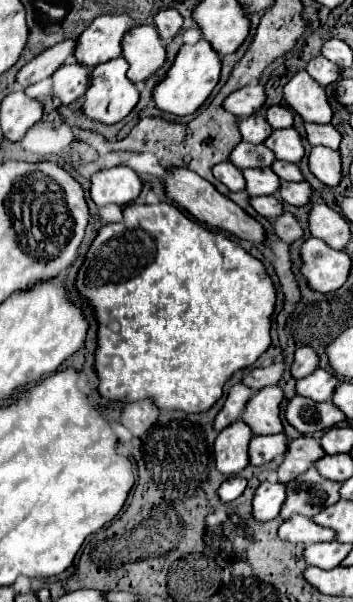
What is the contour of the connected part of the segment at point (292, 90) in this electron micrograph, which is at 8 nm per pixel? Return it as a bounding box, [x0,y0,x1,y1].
[284,70,332,124]

